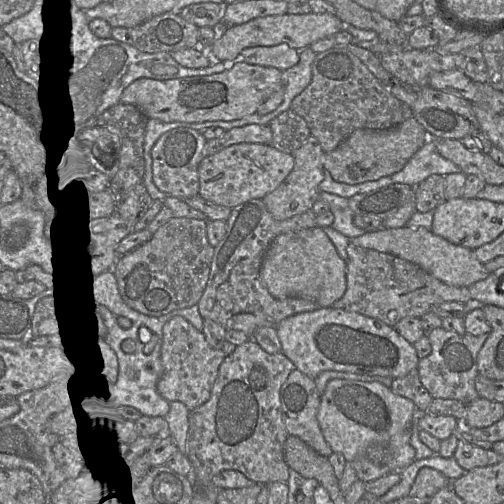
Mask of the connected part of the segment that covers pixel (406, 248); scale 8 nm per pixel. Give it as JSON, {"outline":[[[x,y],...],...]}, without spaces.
{"outline":[[[407,225],[401,228],[382,227],[353,237],[349,242],[412,262],[442,282],[457,287],[469,288],[489,275],[485,265],[476,258],[474,250],[453,244],[424,227]]]}

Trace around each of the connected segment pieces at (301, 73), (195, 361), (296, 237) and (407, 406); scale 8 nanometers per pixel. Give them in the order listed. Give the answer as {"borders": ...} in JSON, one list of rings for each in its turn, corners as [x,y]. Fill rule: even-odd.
{"borders":[[[[310,48],[299,51],[299,62],[285,71],[282,71],[282,85],[284,86],[284,99],[274,110],[276,117],[291,107],[293,99],[299,95],[311,82],[312,64],[316,53]]],[[[174,316],[163,327],[162,374],[157,390],[168,402],[181,402],[191,411],[209,399],[224,358],[222,349],[210,347],[202,331],[197,330],[184,317]]],[[[317,226],[277,236],[263,256],[259,275],[262,284],[274,298],[303,298],[323,308],[332,306],[346,291],[346,262],[339,256],[323,228]]],[[[331,379],[320,396],[317,420],[332,451],[342,454],[352,464],[358,480],[369,483],[391,473],[400,473],[416,460],[410,439],[414,425],[418,426],[419,414],[411,400],[379,382]],[[376,443],[388,449],[385,464],[375,464],[365,455],[366,449]]]]}

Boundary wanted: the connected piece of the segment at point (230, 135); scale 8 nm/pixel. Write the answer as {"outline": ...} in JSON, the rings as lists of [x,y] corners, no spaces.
{"outline":[[[249,124],[224,131],[223,135],[206,142],[203,156],[213,155],[224,148],[239,143],[271,144],[272,131],[269,126]]]}

